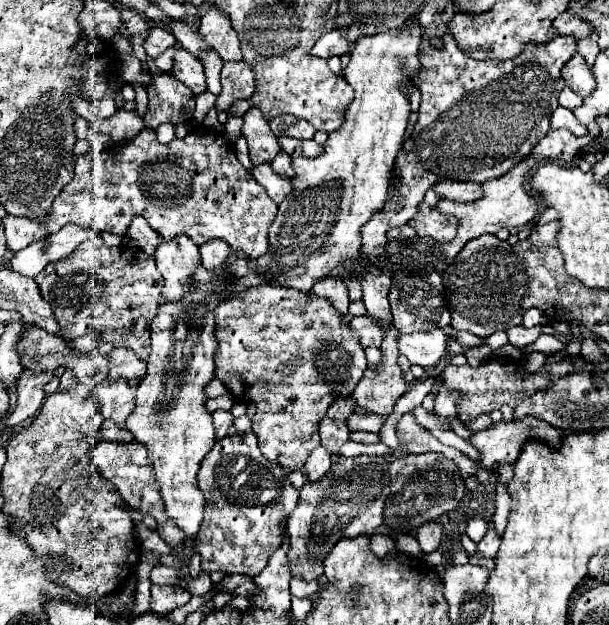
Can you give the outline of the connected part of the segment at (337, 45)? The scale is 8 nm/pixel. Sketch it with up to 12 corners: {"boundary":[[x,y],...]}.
{"boundary":[[349,28],[329,32],[315,54],[331,58],[351,52]]}

